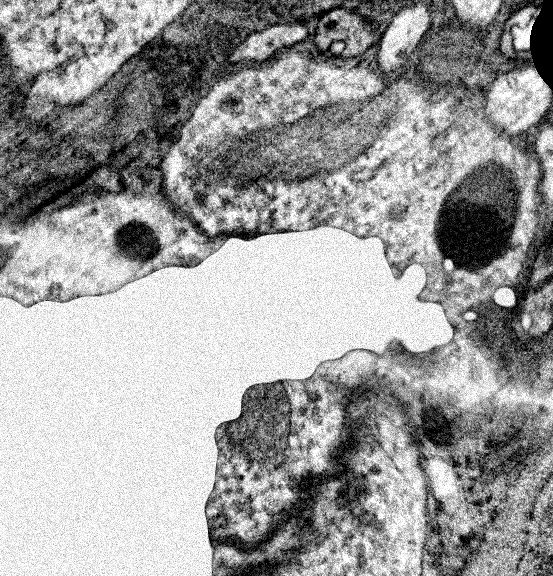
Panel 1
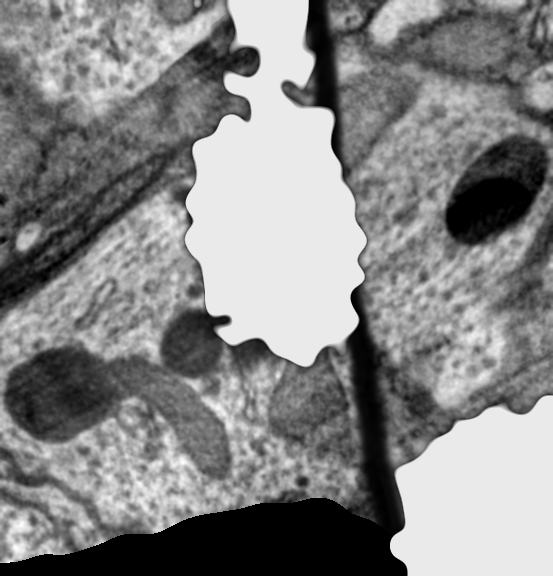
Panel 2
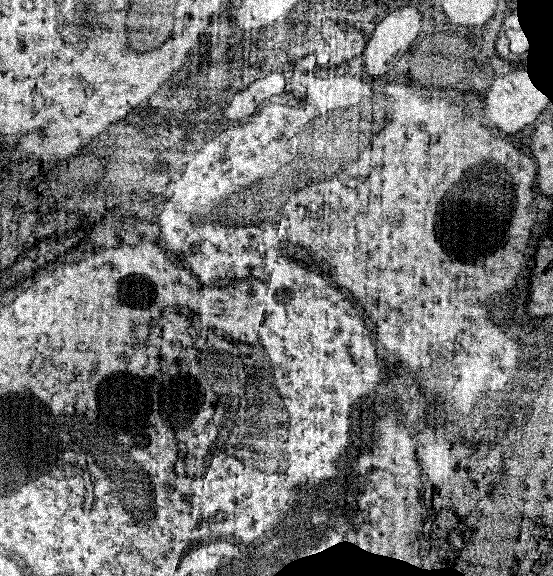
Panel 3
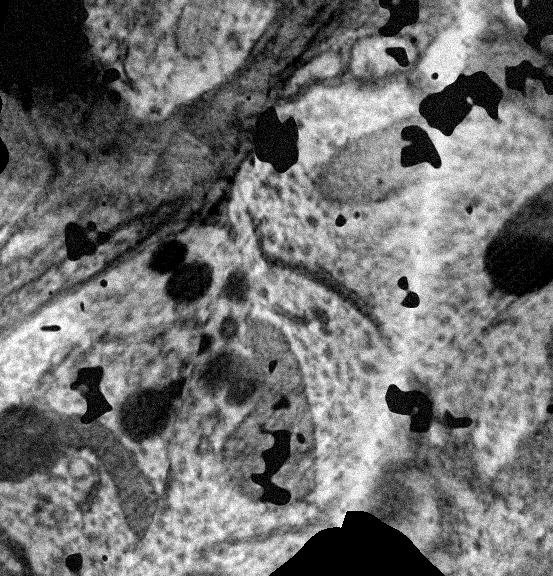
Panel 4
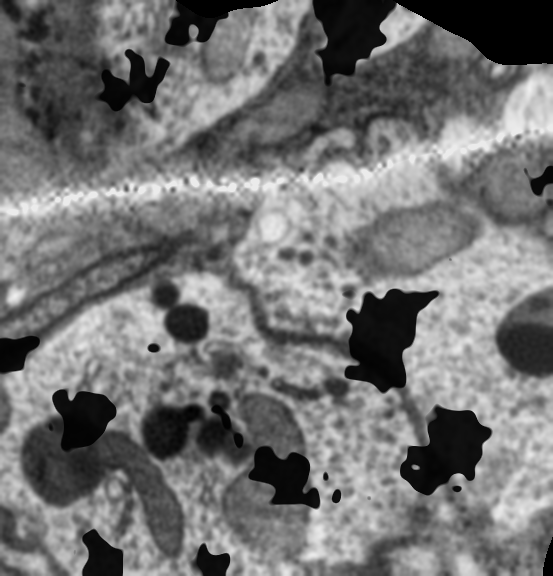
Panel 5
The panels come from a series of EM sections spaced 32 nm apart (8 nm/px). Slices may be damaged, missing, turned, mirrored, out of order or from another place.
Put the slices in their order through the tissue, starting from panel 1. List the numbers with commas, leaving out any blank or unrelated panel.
1, 3, 2, 5, 4

